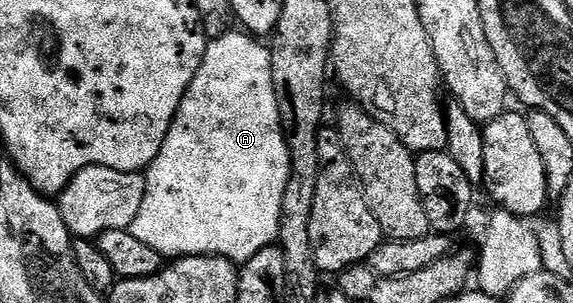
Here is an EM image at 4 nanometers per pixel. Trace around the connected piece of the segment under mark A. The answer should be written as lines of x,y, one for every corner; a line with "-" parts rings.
227,32
215,37
207,45
198,71
194,73
192,84
186,89
186,95
182,97
178,111
174,113
174,122
170,126
170,131
166,133
164,144
156,156
156,160
145,171
146,195
140,204
140,212
136,216
136,220
129,226
129,230
134,233
136,240
148,244
148,248
156,248
156,252
160,252
170,260
186,258
190,254
215,254
228,259
229,262
241,264
248,261
252,256
256,256
256,252
260,252
264,247
275,245
278,238
278,221
280,220
282,197
290,175
290,153
286,147
286,135
282,128
282,121
278,119
278,101
276,100
274,81
272,80
270,50
267,47
262,47
258,43
261,41
249,33
234,33

